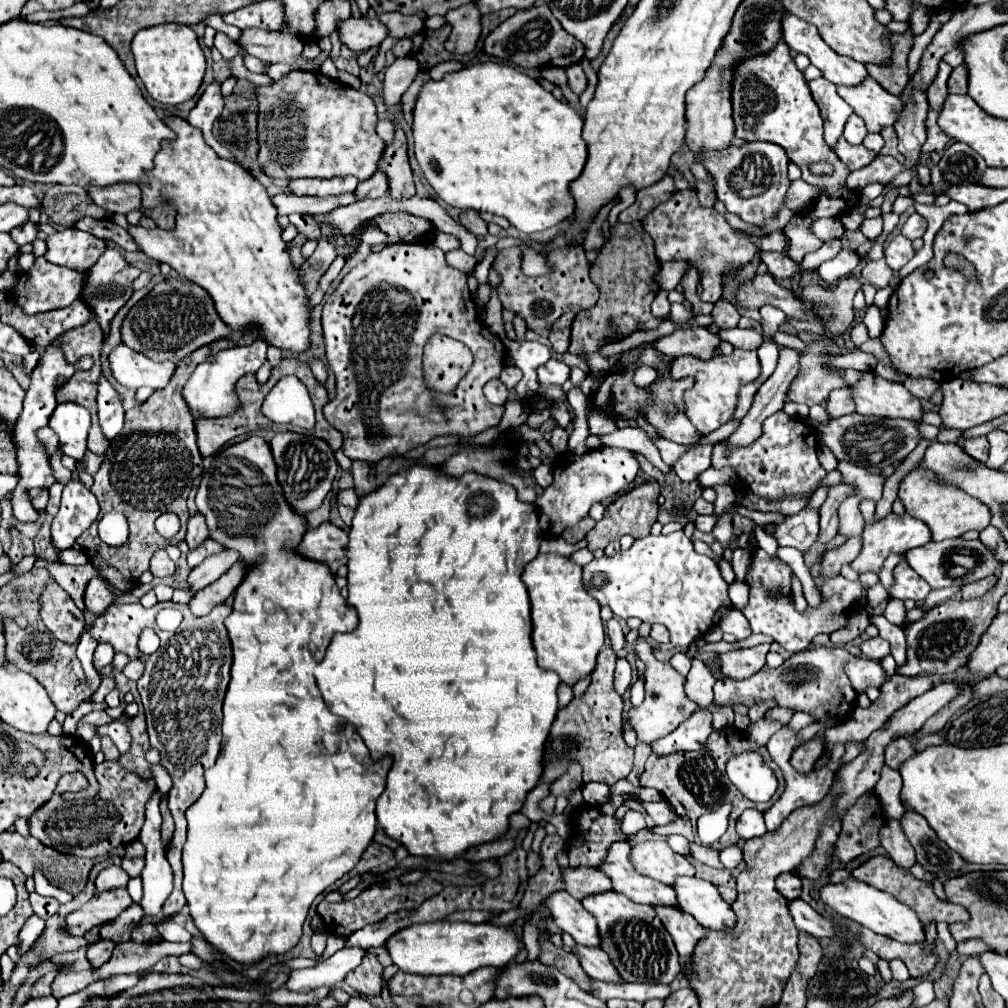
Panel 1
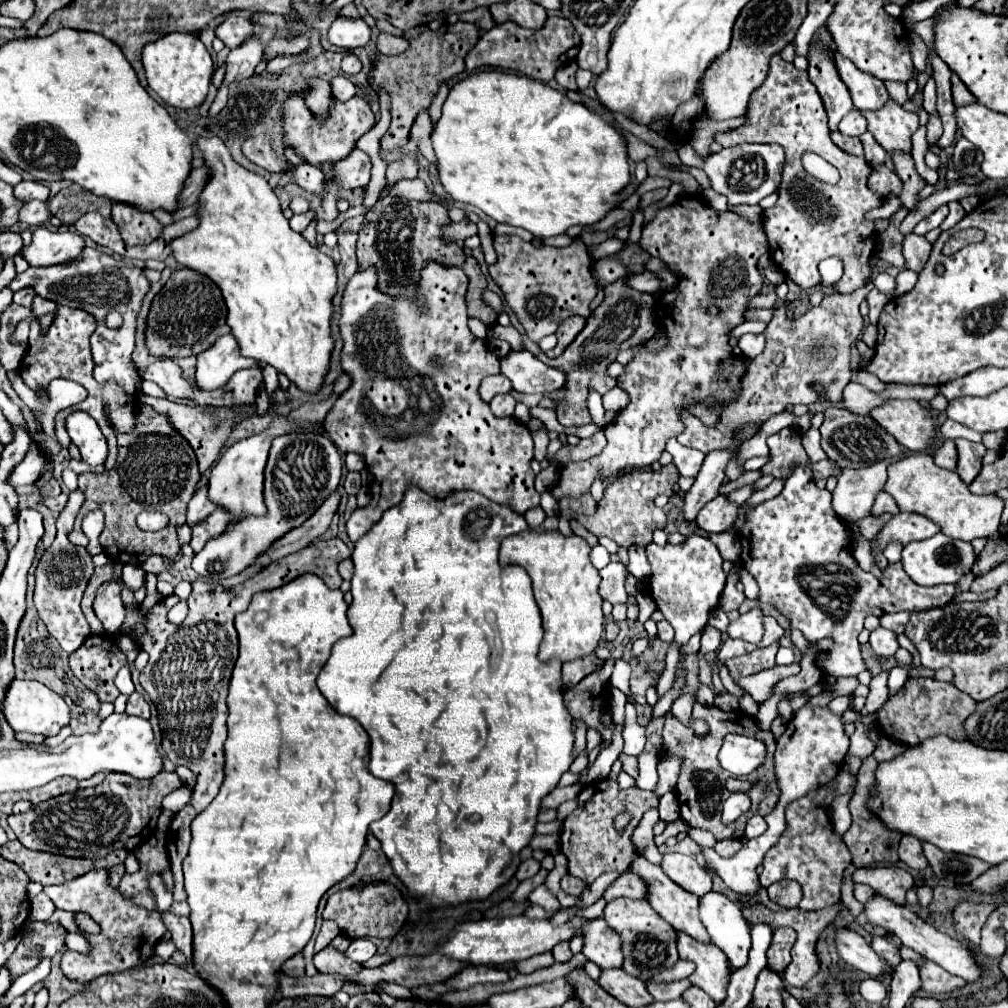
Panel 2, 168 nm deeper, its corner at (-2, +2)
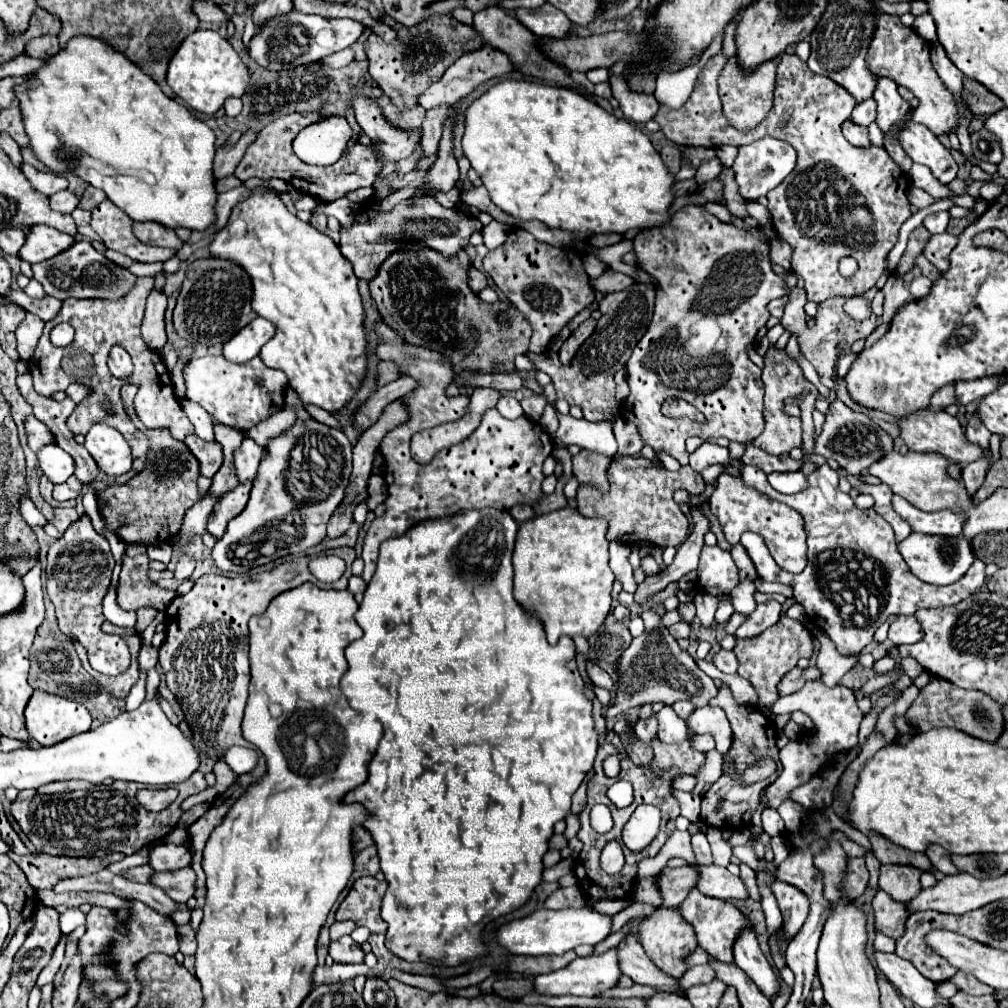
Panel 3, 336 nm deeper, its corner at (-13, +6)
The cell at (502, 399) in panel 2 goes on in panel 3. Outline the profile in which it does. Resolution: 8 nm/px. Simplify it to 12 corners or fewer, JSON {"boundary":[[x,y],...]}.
{"boundary":[[514,396],[498,400],[498,412],[516,420],[524,414],[520,402]]}

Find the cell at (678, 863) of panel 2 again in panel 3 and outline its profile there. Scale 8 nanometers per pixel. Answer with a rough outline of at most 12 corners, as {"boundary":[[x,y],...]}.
{"boundary":[[694,864],[696,888],[714,898],[748,898],[742,880],[722,866]]}

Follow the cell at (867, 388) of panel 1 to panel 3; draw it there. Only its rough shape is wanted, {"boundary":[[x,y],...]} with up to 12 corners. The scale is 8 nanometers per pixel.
{"boundary":[[922,408],[898,418],[904,444],[966,466],[982,454],[960,422]]}

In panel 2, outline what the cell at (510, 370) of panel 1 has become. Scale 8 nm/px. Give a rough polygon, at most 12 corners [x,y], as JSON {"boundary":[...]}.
{"boundary":[[501,374],[483,378],[483,402],[511,392],[511,382]]}

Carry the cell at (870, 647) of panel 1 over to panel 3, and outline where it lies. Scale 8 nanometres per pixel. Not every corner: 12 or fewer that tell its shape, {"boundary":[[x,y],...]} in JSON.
{"boundary":[[898,616],[888,630],[894,646],[916,644],[924,632],[914,616]]}

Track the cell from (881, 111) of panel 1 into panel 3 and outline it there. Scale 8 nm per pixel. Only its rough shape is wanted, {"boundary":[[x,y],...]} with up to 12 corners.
{"boundary":[[910,120],[900,146],[912,162],[928,166],[942,184],[958,164],[928,126]]}

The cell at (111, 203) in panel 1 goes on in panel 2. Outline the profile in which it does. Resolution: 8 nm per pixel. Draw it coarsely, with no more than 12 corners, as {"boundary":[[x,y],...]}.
{"boundary":[[113,204],[113,222],[127,246],[157,240],[163,226],[153,214]]}

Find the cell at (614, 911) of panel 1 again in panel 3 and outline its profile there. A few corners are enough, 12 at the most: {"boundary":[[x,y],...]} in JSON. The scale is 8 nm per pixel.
{"boundary":[[654,908],[638,924],[646,956],[668,976],[696,950],[678,910]]}

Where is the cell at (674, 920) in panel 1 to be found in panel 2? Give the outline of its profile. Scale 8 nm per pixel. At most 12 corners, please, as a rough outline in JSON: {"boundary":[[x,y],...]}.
{"boundary":[[679,932],[683,960],[695,962],[691,984],[721,1004],[731,966],[715,944]]}

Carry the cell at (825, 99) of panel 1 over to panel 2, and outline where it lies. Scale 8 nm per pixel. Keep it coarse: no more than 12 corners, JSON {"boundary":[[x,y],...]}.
{"boundary":[[821,26],[807,54],[809,78],[825,102],[831,130],[853,110]]}

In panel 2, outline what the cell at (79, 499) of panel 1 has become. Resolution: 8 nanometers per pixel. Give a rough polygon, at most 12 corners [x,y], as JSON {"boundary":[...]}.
{"boundary":[[81,490],[57,518],[35,570],[35,606],[49,634],[75,652],[91,634],[81,612],[95,564],[69,542]]}

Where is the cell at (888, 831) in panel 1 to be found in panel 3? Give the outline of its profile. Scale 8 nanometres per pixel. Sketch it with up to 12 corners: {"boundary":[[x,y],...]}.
{"boundary":[[932,844],[924,854],[942,874],[956,874],[950,854]]}

